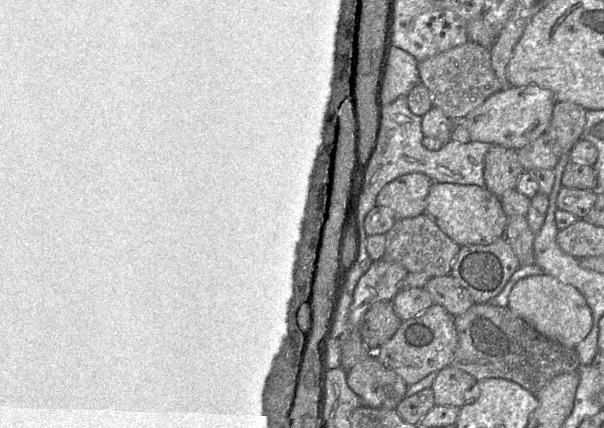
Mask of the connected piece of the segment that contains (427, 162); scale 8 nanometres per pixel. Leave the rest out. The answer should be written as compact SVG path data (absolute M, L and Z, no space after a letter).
M400 97L381 109L381 122L374 152L364 167L364 182L358 199L358 227L360 232L359 255L351 266L346 281L347 292L354 292L359 279L373 263L367 251L367 234L364 221L367 214L377 206L377 196L385 185L411 173L427 175L436 183L477 185L485 187L484 158L491 147L490 143L470 141L460 143L450 140L438 151L430 151L423 146L425 135L422 131L422 117L411 112L407 97Z

